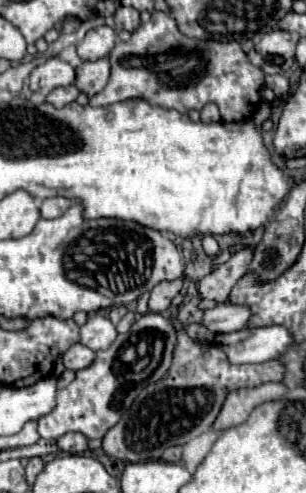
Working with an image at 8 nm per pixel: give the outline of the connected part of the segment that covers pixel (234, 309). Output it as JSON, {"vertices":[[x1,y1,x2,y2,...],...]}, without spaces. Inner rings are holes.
{"vertices":[[221,304,213,310,205,310,203,314,203,326,213,334,223,332,237,332,241,328,247,328,249,322,249,308,247,306,235,306,235,304]]}

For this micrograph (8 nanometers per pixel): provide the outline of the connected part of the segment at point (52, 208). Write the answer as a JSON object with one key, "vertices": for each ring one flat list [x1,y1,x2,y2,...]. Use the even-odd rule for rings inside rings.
{"vertices":[[47,198,39,204,39,212,41,212,41,218,59,218,61,214,65,214,65,210,71,206,71,200,67,198]]}

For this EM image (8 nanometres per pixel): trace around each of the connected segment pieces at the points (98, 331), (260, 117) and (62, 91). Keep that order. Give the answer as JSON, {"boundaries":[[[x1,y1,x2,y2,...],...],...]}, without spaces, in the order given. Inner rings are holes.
{"boundaries":[[[89,314,87,322,81,326,79,332,79,344,91,348,91,350,107,350,111,346,111,342,115,340,117,330,111,324,109,318,101,316,101,314]],[[261,102,259,108,257,108,255,114,253,114,253,122,255,122,257,126,261,126,261,122,265,122,265,120,269,120,269,118,271,118,271,104,269,104,269,102]],[[71,84,71,86,65,86,65,88,55,88,55,90,47,96,47,102,53,104,55,108,63,108,65,104,77,100,77,96,79,96,79,90,77,90,77,86]]]}

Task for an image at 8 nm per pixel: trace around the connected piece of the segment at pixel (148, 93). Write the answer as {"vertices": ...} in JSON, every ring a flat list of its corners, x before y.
{"vertices":[[153,12,151,20,147,24,141,24,131,34,129,42,119,42,111,50,109,62,111,62,109,82,103,88,103,92,95,94,89,100,91,106,109,106,109,104,123,102,129,98,143,98,153,106,175,108,175,110,187,114,193,108,201,110,207,102,215,102,221,108,223,118,239,122,239,120,245,120,247,116,251,116,251,108,233,108,231,106,233,100,235,98,261,98,259,90,265,86,265,74,259,72,259,68,255,68,247,60,247,54,241,50,239,42,215,42,215,40,187,38,185,34,179,32,175,20,165,12]]}

